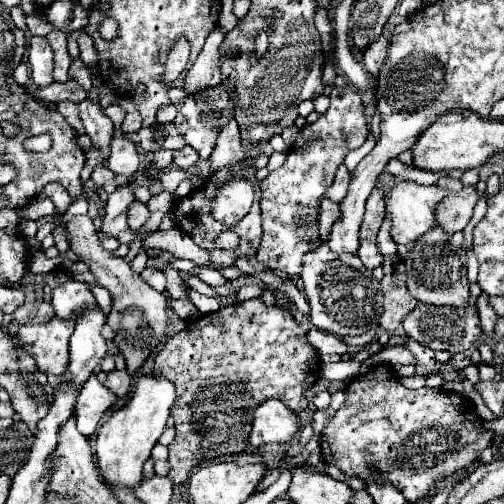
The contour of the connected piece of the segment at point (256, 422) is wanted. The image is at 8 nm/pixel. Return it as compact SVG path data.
M265 400L251 412L253 420L251 420L249 442L253 446L265 442L287 442L299 430L297 416L279 400Z

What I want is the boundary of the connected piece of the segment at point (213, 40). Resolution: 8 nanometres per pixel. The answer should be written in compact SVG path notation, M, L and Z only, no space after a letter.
M217 26L213 32L209 32L201 54L197 56L193 66L187 70L185 84L183 84L183 88L187 92L197 92L197 90L221 84L221 68L219 68L221 54L219 52L221 52L223 38L225 38L225 32L221 26Z

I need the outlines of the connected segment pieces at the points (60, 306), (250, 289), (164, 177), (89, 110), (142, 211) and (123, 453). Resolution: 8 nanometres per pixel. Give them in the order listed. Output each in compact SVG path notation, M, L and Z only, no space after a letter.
M67 280L53 288L51 306L55 308L55 314L59 318L77 316L77 310L81 310L81 306L85 306L85 302L95 302L95 298L93 298L89 286L83 282Z
M249 284L249 286L243 286L239 288L239 292L235 294L235 304L241 304L241 302L247 302L249 298L255 298L255 296L261 296L263 294L263 288L257 286L257 284Z
M173 168L173 170L165 170L165 172L157 172L157 178L163 182L163 190L167 192L175 192L175 188L187 178L189 174L181 168Z
M89 96L83 102L77 102L77 108L79 108L79 116L83 120L85 132L93 140L93 146L101 148L101 152L107 158L109 156L109 144L111 144L111 138L113 138L113 132L115 132L113 122L105 116L101 104L91 102Z
M135 200L135 202L129 206L129 210L127 210L129 228L131 228L131 230L139 230L139 228L147 222L147 218L149 218L149 210L147 210L147 206Z
M141 376L129 394L129 402L119 410L111 412L109 420L95 434L97 448L97 466L101 476L115 486L133 488L143 480L143 462L149 458L151 448L165 430L169 408L175 400L173 382L161 376Z

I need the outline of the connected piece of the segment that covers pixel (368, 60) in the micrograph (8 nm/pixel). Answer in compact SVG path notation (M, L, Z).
M379 36L363 54L363 66L365 70L371 74L371 76L377 76L379 74L379 68L383 64L383 60L387 58L387 46L389 46L389 40L385 36Z

